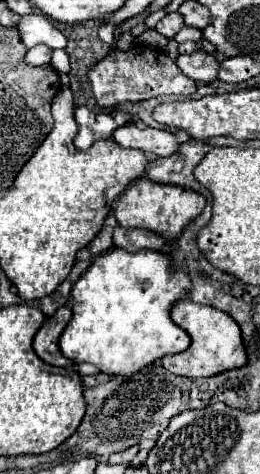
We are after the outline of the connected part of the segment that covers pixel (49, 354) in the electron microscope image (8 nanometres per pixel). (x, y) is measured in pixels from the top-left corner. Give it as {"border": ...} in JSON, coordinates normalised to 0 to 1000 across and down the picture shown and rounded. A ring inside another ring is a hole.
{"border":[[[262,648],[223,652],[200,669],[177,673],[177,681],[162,686],[162,694],[131,711],[131,741],[185,770],[262,774],[277,766],[277,762],[246,757],[246,749],[223,736],[223,711],[246,698],[246,690],[262,686],[269,669],[277,669],[277,656]]]}

